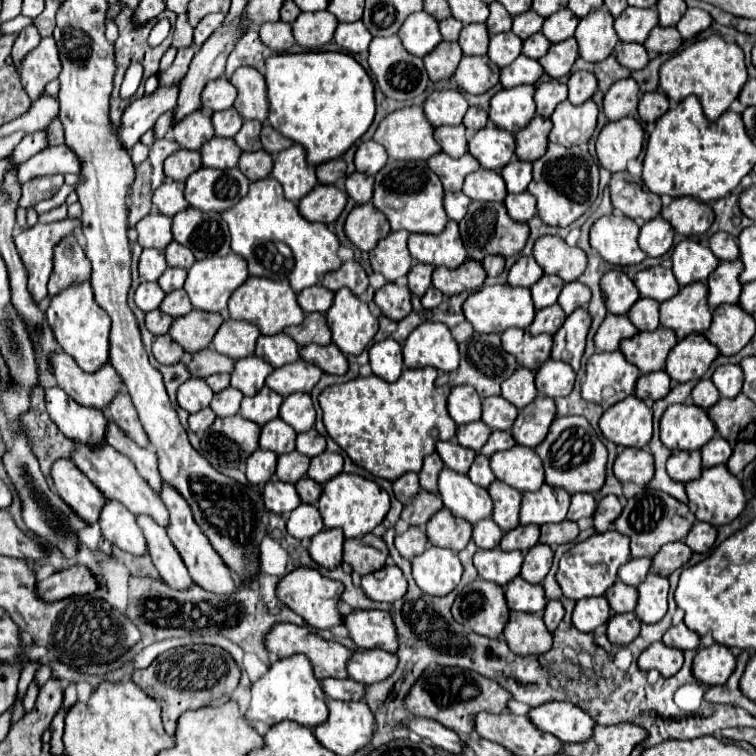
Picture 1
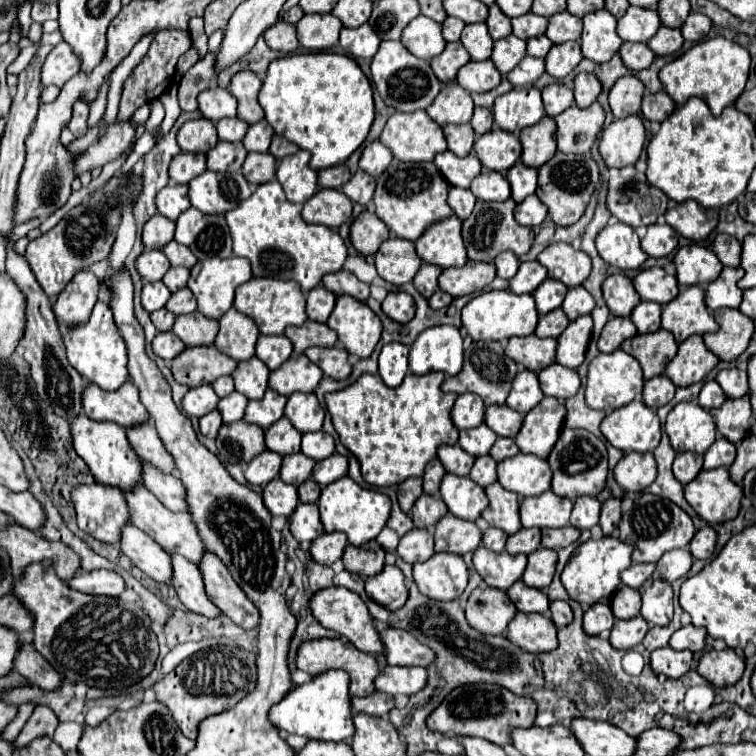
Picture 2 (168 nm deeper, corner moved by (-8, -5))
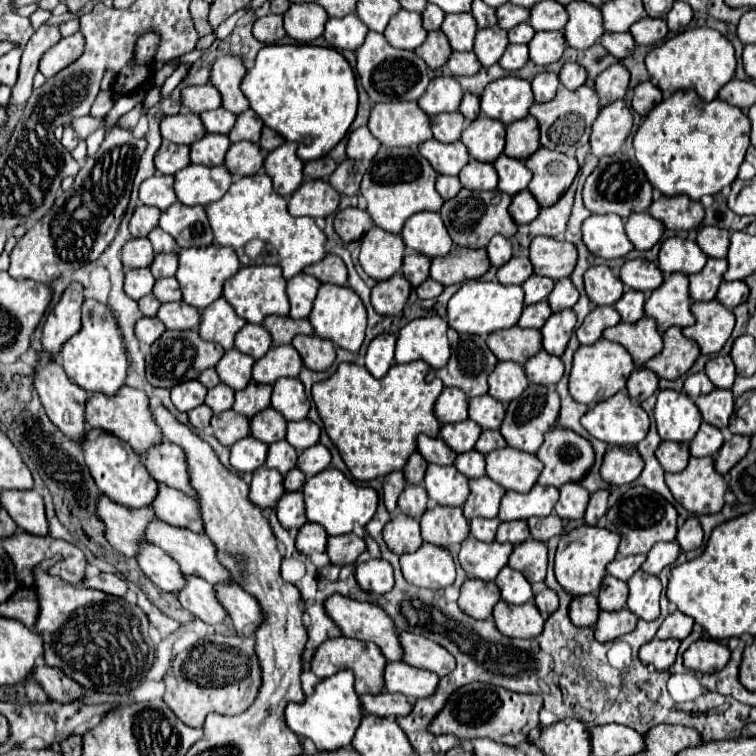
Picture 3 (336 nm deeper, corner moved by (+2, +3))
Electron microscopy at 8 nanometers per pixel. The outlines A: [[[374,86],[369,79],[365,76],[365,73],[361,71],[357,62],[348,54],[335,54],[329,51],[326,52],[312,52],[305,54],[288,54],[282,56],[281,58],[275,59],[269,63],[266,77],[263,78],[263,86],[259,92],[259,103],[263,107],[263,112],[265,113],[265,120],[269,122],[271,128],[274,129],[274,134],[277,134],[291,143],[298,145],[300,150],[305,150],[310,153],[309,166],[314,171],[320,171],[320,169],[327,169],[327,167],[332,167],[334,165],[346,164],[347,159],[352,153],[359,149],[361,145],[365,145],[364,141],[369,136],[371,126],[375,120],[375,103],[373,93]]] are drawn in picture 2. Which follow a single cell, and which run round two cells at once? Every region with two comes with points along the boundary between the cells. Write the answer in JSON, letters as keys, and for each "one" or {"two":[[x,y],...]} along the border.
{"A":"one"}

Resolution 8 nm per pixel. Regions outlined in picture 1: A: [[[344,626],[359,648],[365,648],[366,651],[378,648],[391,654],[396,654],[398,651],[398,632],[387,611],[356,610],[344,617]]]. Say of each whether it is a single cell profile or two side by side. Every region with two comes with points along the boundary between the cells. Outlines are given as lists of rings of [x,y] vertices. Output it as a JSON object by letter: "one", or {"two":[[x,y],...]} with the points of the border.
{"A":"one"}

